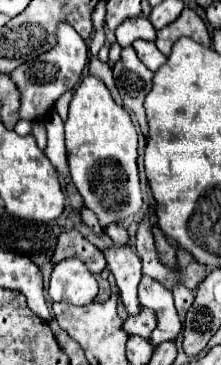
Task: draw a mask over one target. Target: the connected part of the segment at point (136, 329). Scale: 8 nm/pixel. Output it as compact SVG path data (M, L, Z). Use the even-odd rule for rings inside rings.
M144 308L142 314L138 316L130 316L128 320L124 320L122 330L128 336L140 336L140 338L148 338L150 332L156 328L156 320L154 320L154 312Z

